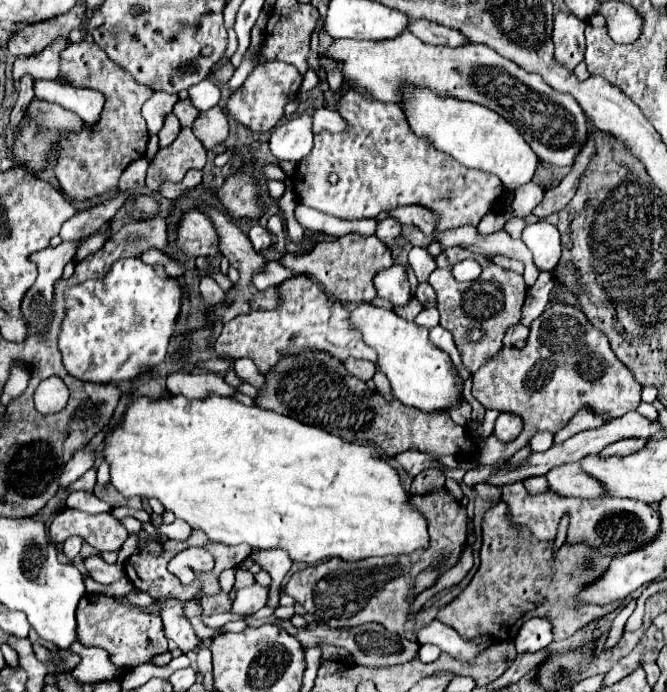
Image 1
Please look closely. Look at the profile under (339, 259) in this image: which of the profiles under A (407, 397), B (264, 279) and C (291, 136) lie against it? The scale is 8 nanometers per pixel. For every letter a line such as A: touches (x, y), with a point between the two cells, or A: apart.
A: touches (364, 301)
B: touches (288, 267)
C: apart

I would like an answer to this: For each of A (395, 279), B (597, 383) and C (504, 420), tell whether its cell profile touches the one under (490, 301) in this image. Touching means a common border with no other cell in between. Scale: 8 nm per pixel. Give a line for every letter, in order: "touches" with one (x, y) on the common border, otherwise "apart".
A: apart
B: touches (487, 359)
C: apart

